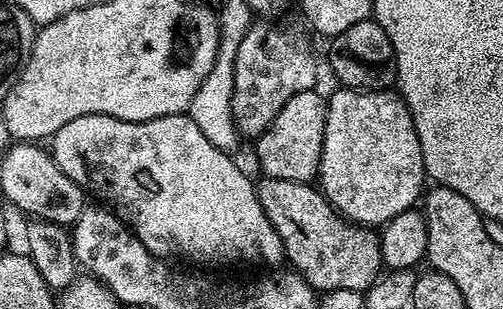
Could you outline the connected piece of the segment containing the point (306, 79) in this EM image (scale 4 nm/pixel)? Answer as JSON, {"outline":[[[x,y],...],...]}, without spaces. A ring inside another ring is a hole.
{"outline":[[[254,24],[243,36],[234,60],[233,122],[242,139],[256,140],[279,116],[283,104],[304,90],[314,89],[317,62],[309,51],[309,38],[301,30]]]}

